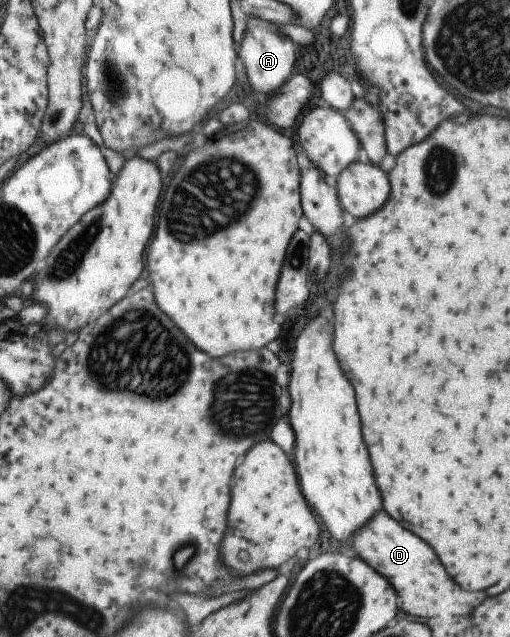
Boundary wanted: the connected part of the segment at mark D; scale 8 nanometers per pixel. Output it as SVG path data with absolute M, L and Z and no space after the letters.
M379 510L379 514L373 514L363 526L353 531L350 539L350 545L355 550L357 558L387 579L396 592L401 609L415 618L439 615L463 617L483 598L483 594L465 592L455 582L451 582L433 550L427 544L423 544L423 540L419 540L415 534L401 528L383 510Z

